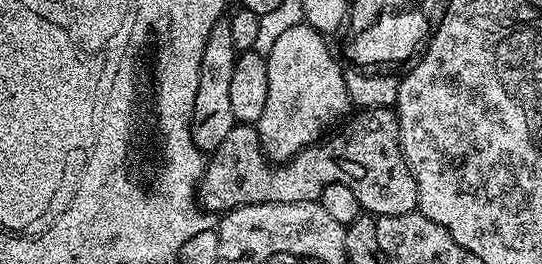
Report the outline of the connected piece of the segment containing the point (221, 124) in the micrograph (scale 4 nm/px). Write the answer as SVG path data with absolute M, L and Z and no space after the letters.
M220 23L212 27L212 35L208 35L208 43L204 43L204 55L200 59L200 83L196 87L196 103L192 107L190 120L190 137L197 149L213 151L220 147L236 123L232 115L231 84L232 67L238 55L239 50L232 43L229 24Z

